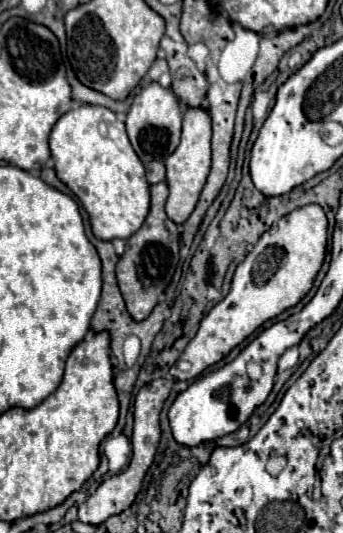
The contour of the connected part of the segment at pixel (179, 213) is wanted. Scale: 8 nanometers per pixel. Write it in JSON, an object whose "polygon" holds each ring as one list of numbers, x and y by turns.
{"polygon":[[205,108,185,110,181,144,171,156,165,158,165,166,167,166,167,186,169,186,165,212,175,224,183,224,191,216,211,170,211,116]]}

